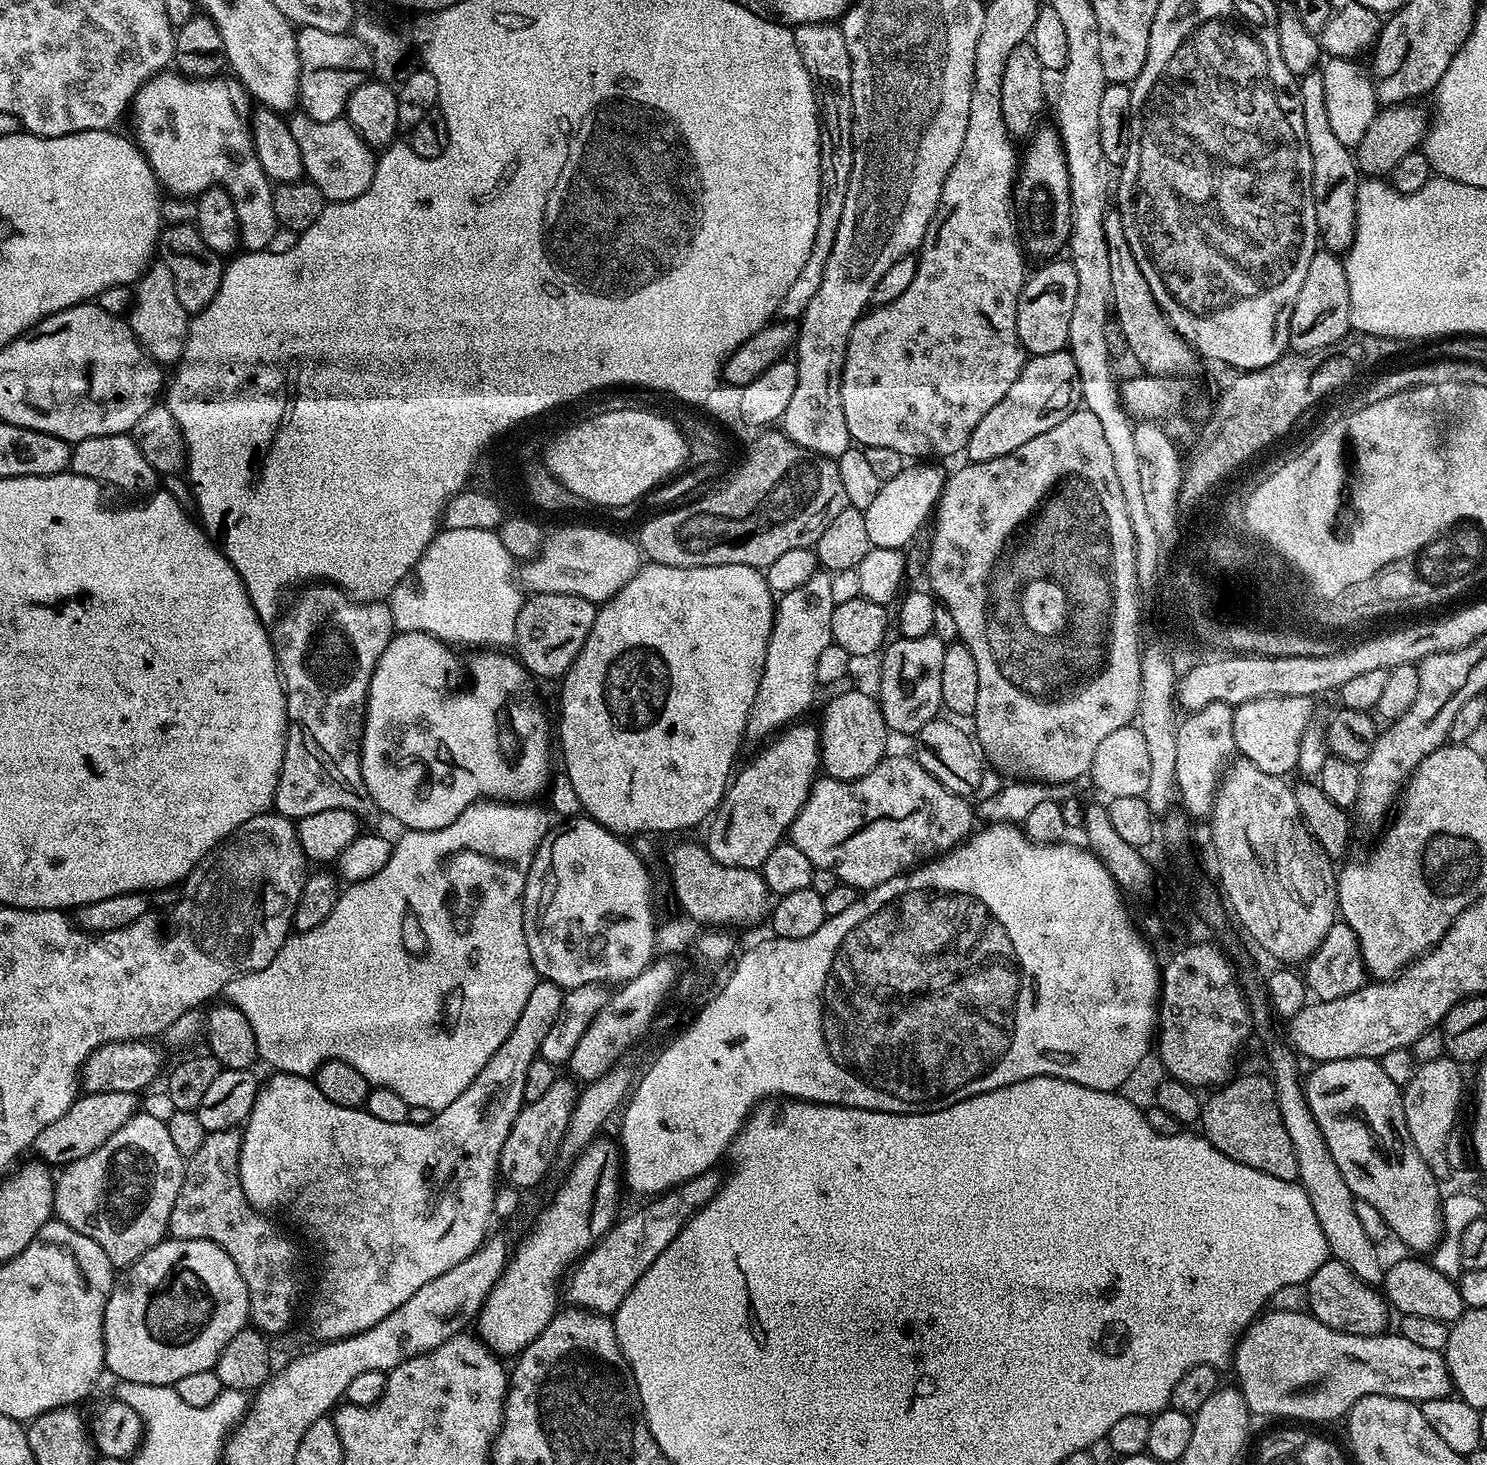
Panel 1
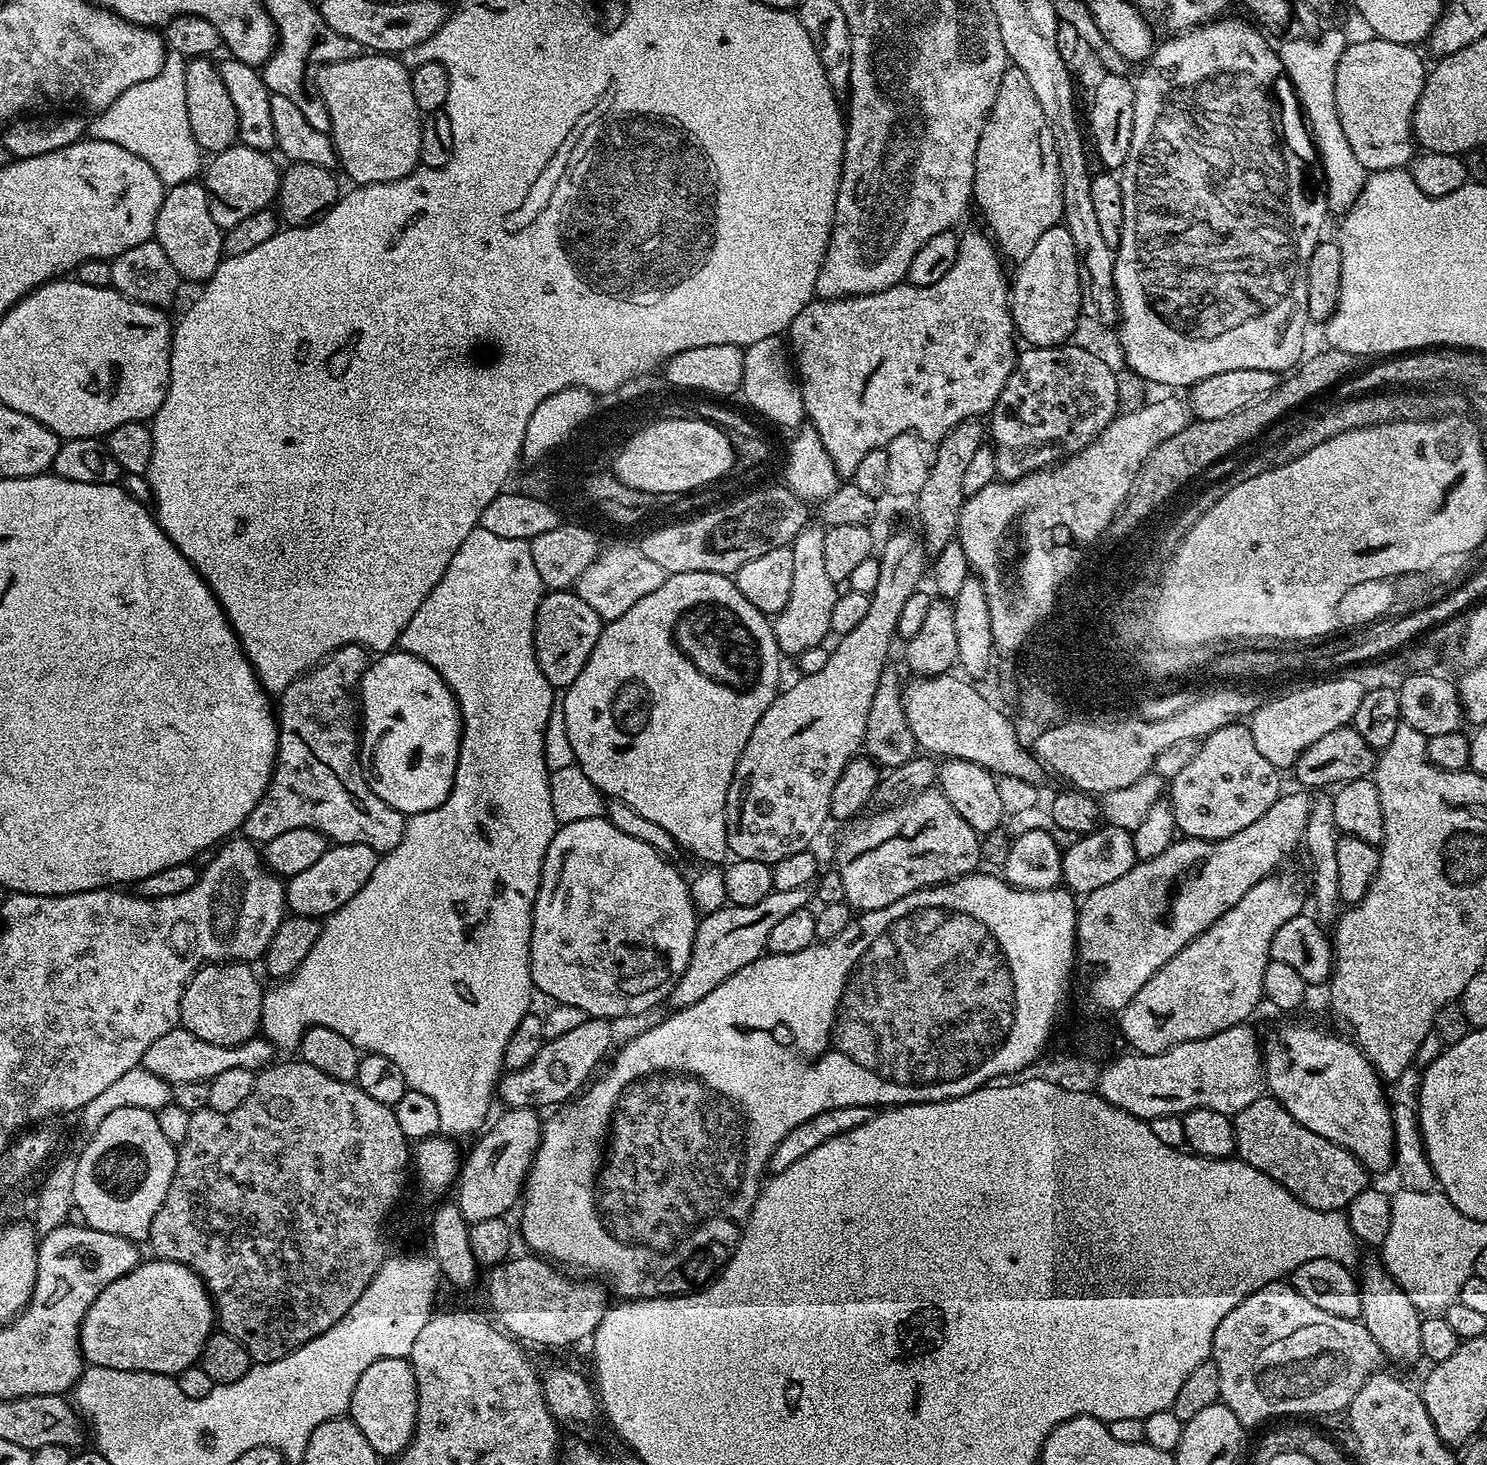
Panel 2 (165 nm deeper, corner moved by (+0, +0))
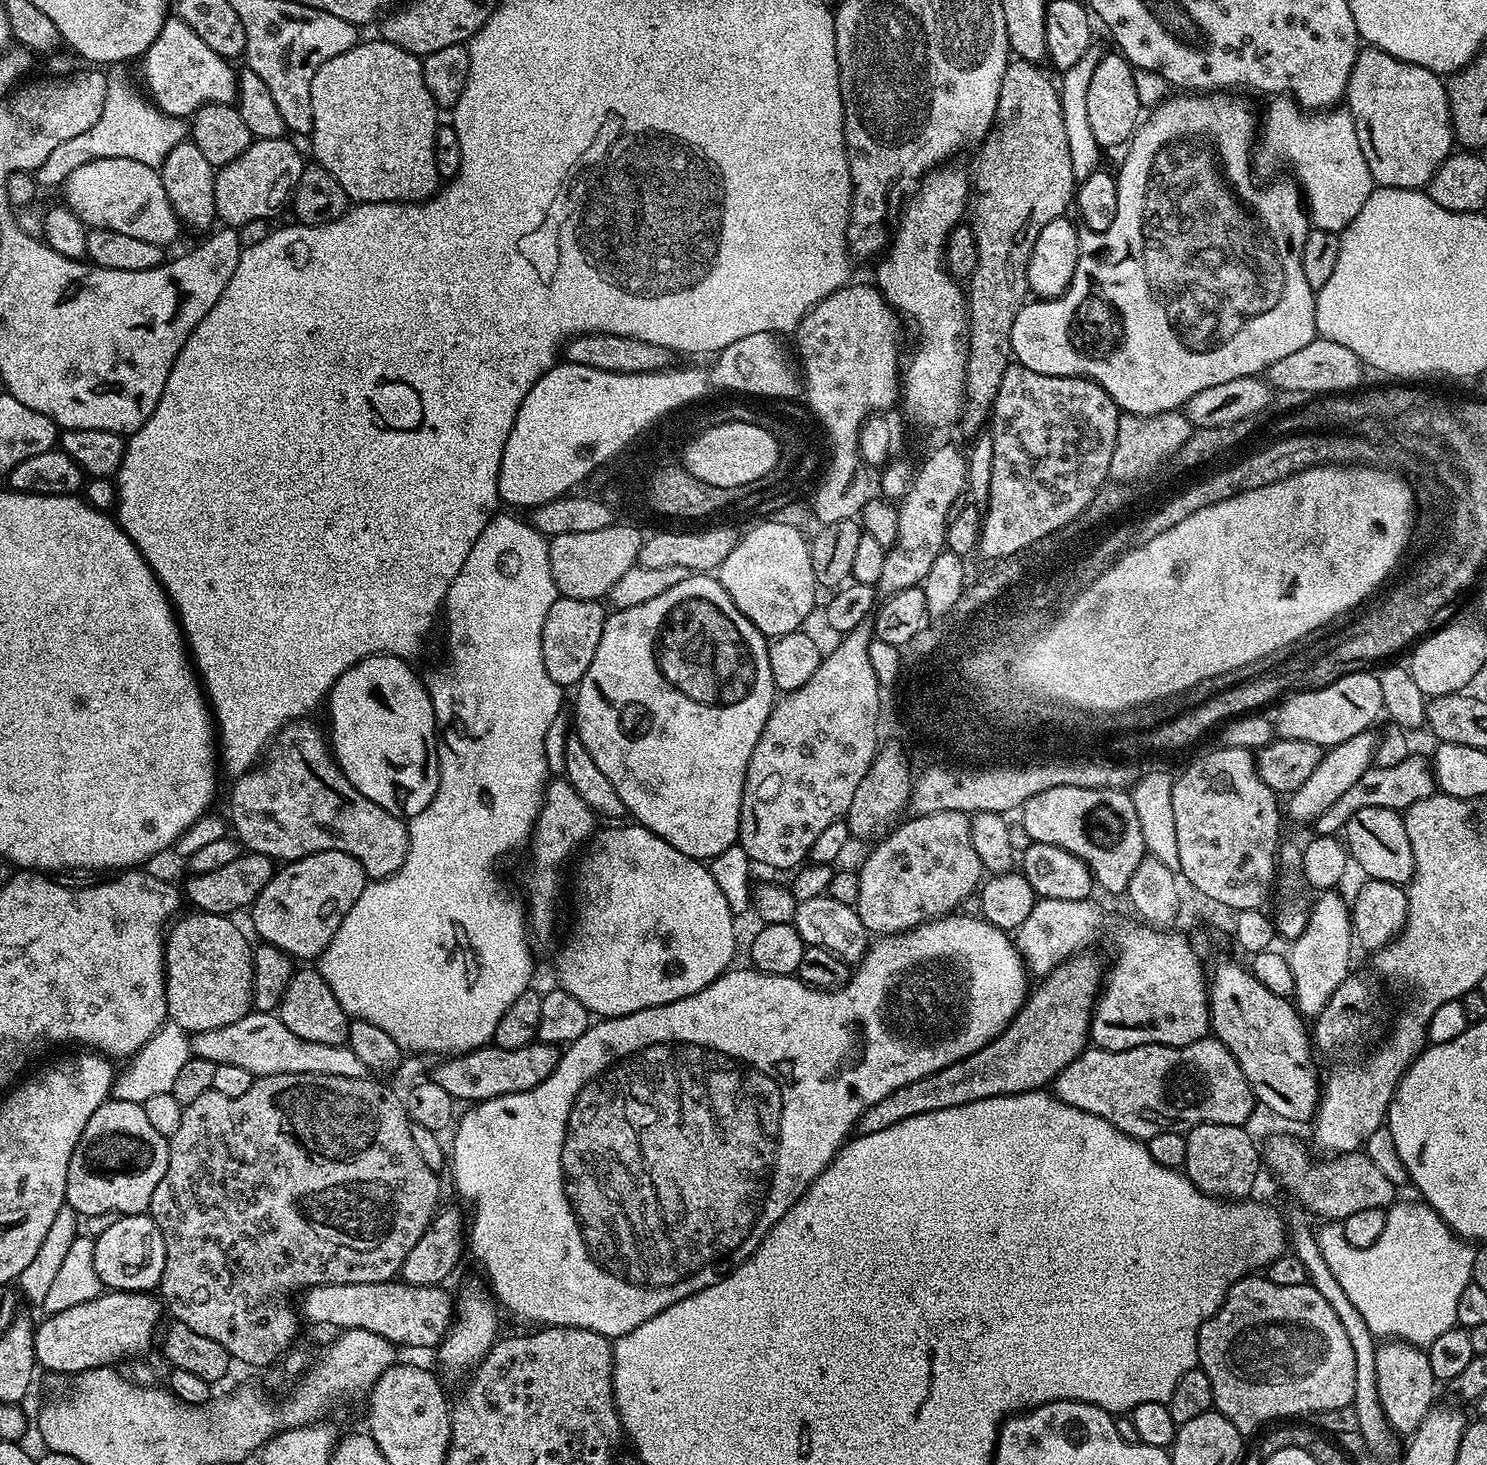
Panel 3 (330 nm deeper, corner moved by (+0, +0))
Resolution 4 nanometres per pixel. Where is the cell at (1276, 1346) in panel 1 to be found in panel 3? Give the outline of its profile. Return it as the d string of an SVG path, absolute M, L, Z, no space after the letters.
M1249 1274L1243 1280L1237 1280L1226 1294L1220 1309L1200 1328L1198 1334L1198 1366L1210 1378L1210 1390L1214 1390L1212 1403L1215 1411L1221 1412L1226 1419L1234 1422L1234 1426L1241 1434L1249 1434L1259 1424L1267 1420L1276 1420L1279 1416L1296 1416L1299 1412L1319 1414L1324 1411L1338 1410L1339 1407L1351 1405L1354 1398L1354 1346L1350 1346L1350 1338L1346 1338L1346 1330L1342 1322L1338 1322L1338 1314L1330 1310L1330 1302L1318 1294L1312 1285L1305 1282L1298 1286L1278 1286L1270 1282L1263 1275Z

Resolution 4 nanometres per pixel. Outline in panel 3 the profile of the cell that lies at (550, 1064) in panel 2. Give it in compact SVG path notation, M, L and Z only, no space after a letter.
M539 1042L527 1044L518 1050L502 1050L495 1046L485 1046L475 1048L472 1052L441 1059L437 1063L440 1065L430 1072L430 1078L435 1084L442 1086L442 1090L446 1090L446 1094L450 1094L453 1101L479 1102L506 1094L534 1090L534 1086L550 1078L550 1074L558 1066L561 1055L561 1049L557 1045Z

